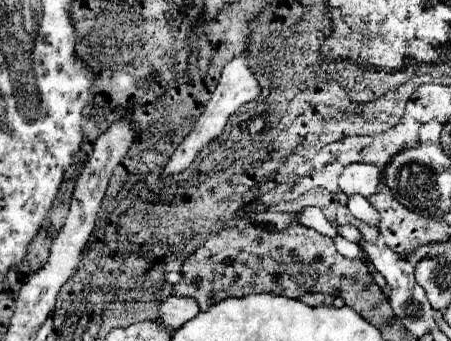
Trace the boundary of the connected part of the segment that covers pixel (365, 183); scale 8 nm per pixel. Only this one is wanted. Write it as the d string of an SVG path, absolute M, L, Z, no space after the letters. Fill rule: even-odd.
M350 164L342 172L338 184L346 196L362 194L364 198L370 198L376 194L380 184L380 170L372 164Z

